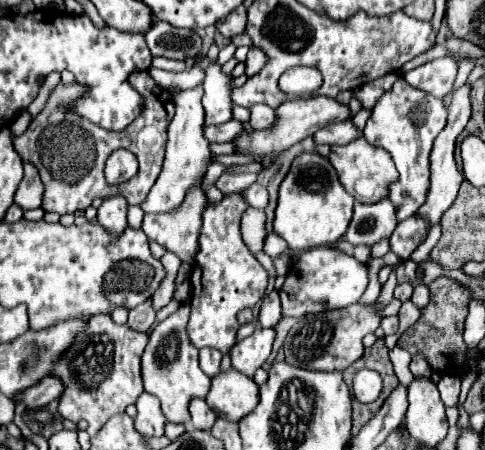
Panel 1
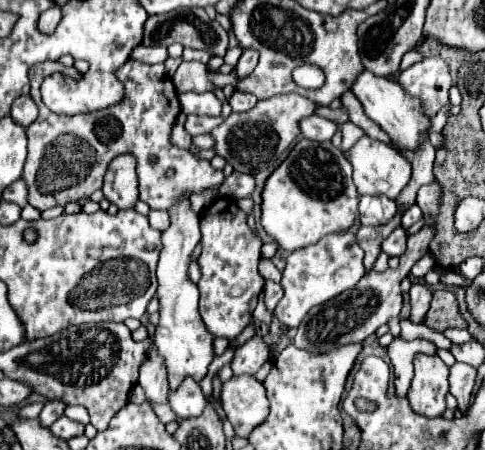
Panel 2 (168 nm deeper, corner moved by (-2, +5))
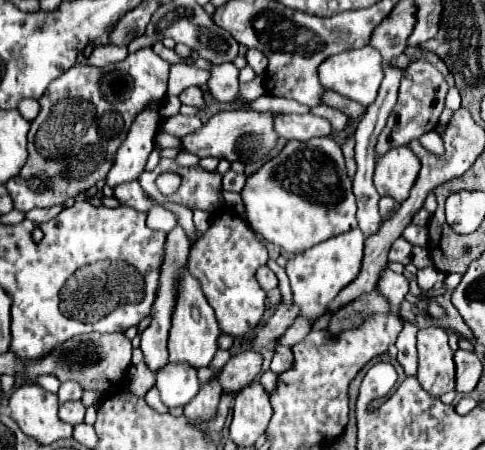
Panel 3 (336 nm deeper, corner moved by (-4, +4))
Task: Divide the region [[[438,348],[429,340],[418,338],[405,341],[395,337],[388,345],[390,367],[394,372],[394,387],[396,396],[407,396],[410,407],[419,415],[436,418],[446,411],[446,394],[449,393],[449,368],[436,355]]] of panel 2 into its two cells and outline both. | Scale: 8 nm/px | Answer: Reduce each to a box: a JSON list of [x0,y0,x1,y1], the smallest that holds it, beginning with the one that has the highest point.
[[388,337,438,396],[407,354,449,418]]

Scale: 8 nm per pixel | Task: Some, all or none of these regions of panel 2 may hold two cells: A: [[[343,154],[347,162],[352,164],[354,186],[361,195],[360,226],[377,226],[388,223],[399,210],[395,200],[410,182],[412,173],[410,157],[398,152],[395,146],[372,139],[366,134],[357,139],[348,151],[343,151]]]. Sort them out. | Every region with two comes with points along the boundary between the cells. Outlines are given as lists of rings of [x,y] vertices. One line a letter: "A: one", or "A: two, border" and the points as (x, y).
A: two, border (361, 195), (384, 194), (394, 200)

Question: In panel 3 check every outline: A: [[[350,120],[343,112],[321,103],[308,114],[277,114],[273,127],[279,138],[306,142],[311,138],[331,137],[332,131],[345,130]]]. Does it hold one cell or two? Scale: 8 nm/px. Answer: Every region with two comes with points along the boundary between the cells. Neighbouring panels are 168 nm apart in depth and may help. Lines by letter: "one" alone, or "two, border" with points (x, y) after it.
A: two, border (309, 113), (323, 117), (333, 130)

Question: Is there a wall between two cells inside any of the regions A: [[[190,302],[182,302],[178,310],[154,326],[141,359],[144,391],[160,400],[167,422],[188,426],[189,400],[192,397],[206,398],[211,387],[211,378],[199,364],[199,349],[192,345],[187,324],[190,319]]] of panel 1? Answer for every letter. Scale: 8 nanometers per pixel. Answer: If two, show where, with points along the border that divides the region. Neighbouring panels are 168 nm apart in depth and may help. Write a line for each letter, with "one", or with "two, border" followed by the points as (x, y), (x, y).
A: one

